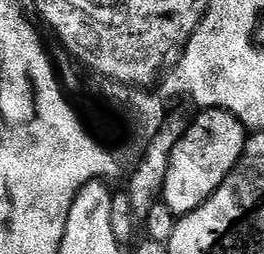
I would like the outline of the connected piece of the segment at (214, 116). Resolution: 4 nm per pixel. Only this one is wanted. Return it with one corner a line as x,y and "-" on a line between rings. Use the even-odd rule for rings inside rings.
206,109
197,114
197,117
191,118
188,130
174,147
170,171
166,171
162,201
177,218
202,207
202,203
206,203
206,199
218,191
232,168
240,162
246,140
245,127
233,113
225,109

